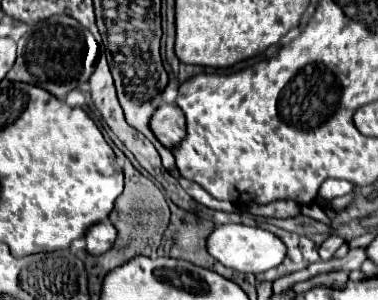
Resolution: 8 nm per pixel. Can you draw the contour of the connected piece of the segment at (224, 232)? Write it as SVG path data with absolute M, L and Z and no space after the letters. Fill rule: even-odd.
M221 224L221 226L215 226L215 230L207 236L207 252L227 268L233 268L245 274L247 272L261 274L283 262L285 244L275 234L261 228L251 228L245 224Z

